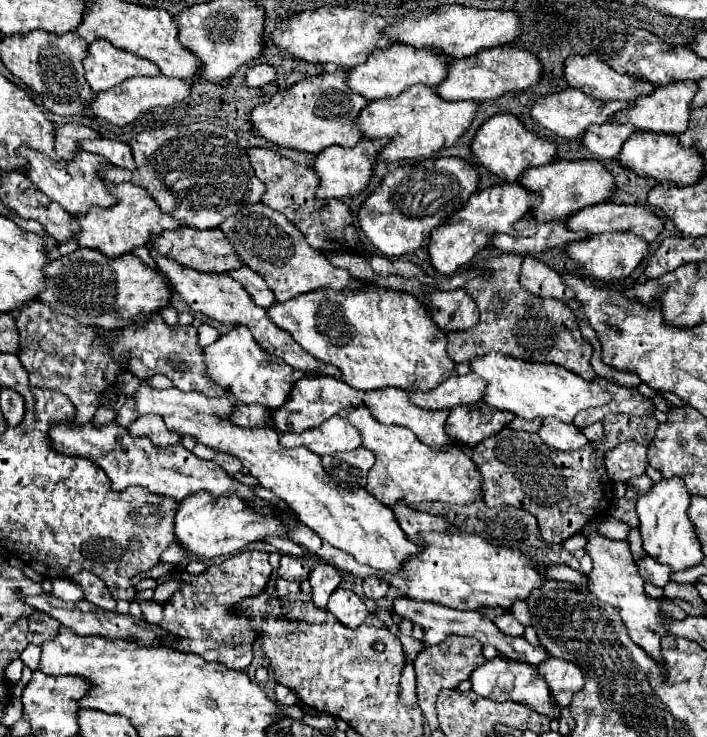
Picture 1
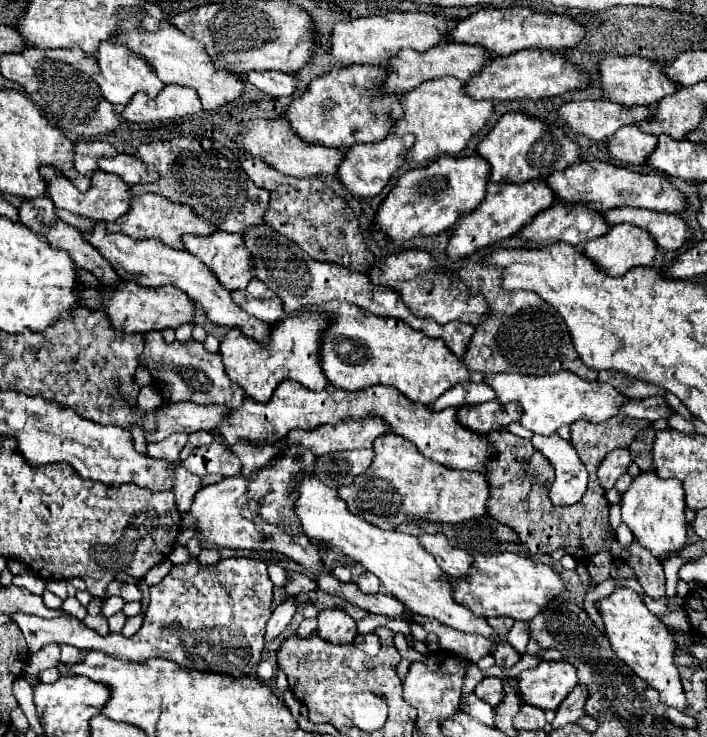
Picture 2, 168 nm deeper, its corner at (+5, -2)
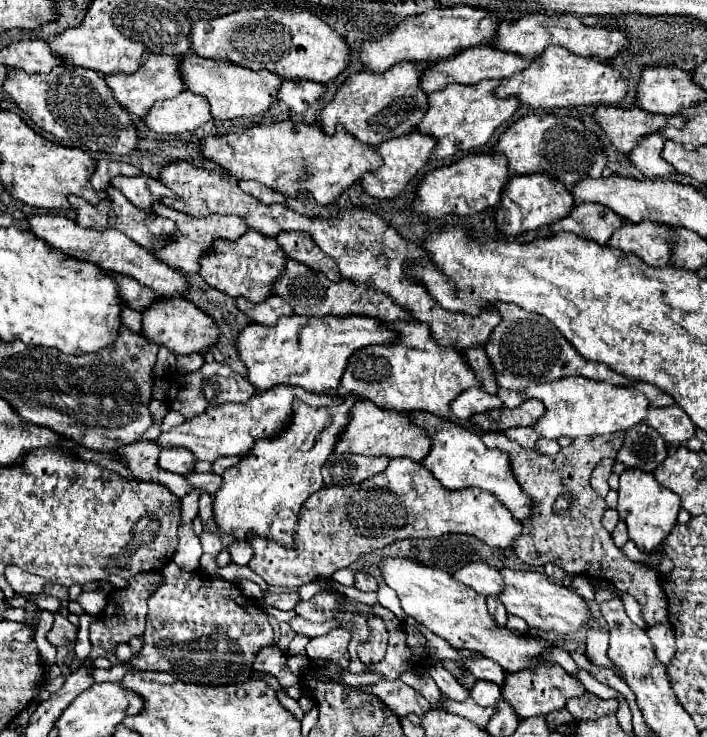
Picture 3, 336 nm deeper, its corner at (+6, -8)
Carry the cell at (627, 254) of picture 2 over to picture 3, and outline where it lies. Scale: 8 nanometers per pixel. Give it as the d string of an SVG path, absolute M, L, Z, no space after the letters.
M649 219L641 223L627 221L613 233L609 245L625 253L635 253L651 267L665 267L671 263L675 231L671 225L655 223Z

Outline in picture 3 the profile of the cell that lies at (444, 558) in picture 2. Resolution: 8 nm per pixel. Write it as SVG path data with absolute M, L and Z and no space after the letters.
M469 563L461 571L457 571L453 577L481 595L501 595L505 587L501 573L493 567L487 567L485 563Z

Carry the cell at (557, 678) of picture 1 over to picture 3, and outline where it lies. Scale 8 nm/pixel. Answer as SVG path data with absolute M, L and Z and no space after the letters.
M557 663L537 667L535 671L519 671L519 673L507 675L501 687L501 697L513 707L519 719L527 719L533 715L549 715L551 711L565 707L565 703L571 697L579 697L583 693L585 693L585 687L581 685L581 681L577 677L567 675L563 667L559 667Z

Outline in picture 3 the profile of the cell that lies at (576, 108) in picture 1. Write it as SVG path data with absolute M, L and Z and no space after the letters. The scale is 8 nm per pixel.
M599 107L595 113L595 121L599 127L611 137L611 143L629 153L645 135L659 133L667 125L683 125L683 117L667 117L667 115L653 115L643 109L621 109L621 107Z

